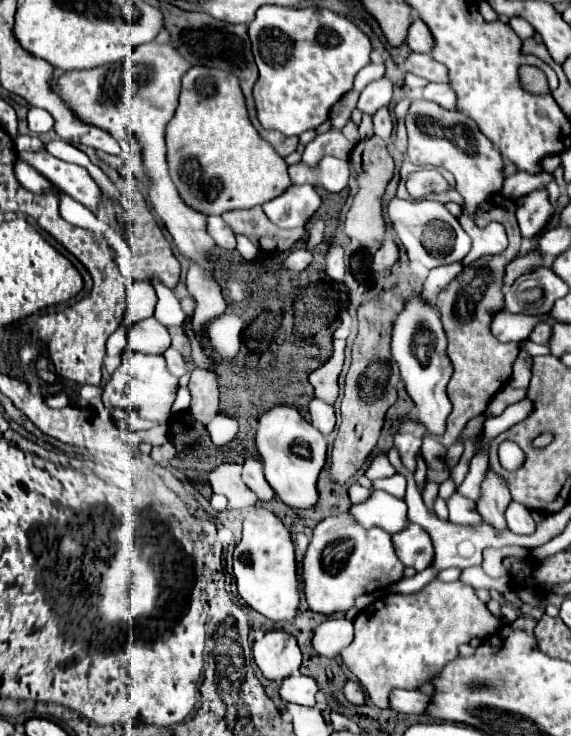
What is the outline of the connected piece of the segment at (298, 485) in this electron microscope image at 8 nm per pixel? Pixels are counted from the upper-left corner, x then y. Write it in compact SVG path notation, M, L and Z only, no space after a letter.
M277 405L261 415L257 451L263 461L267 483L285 505L291 509L311 509L317 503L317 477L327 459L327 443L325 437L297 413L297 409Z

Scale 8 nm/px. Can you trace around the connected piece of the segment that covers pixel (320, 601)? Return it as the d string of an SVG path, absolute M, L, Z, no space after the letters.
M341 513L337 517L323 519L313 529L313 537L311 537L311 543L303 559L303 591L307 597L309 609L323 613L323 615L333 615L339 611L345 613L355 605L355 599L359 595L387 589L393 583L397 583L403 577L403 569L405 565L395 555L389 533L385 533L383 529L363 529L349 513Z

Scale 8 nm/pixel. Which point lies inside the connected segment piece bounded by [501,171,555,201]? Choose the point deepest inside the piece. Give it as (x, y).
(516, 186)

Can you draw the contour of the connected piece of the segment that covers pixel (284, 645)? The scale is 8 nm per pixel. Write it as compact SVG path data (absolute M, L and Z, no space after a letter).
M271 631L253 645L253 659L265 679L281 681L301 667L301 651L293 635Z

